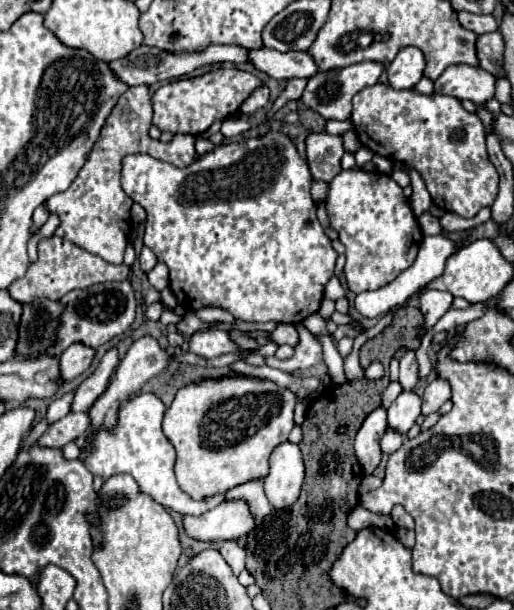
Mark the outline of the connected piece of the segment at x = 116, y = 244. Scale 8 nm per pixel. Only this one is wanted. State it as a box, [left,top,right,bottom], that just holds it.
[44,86,196,264]

